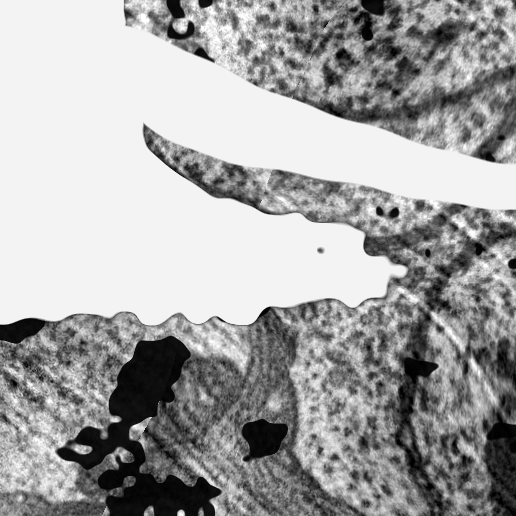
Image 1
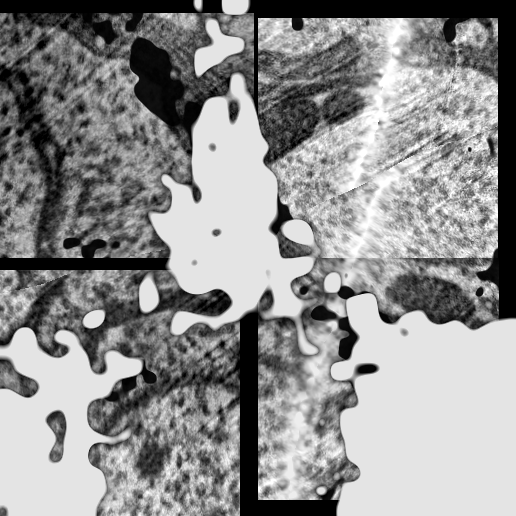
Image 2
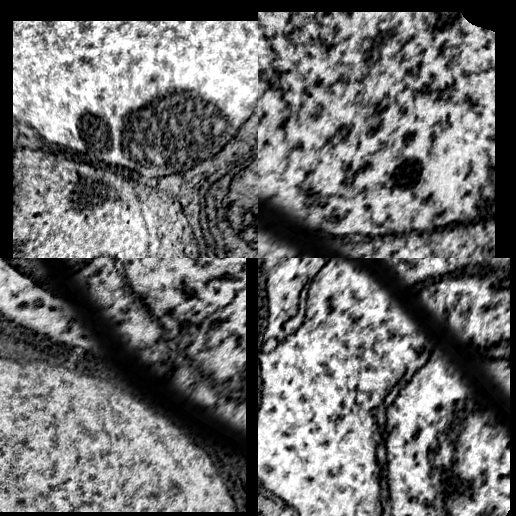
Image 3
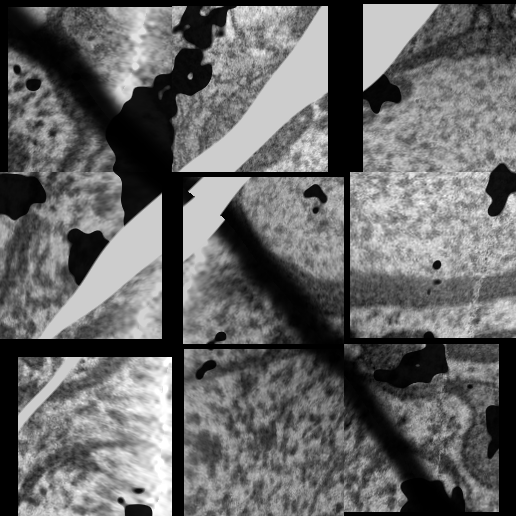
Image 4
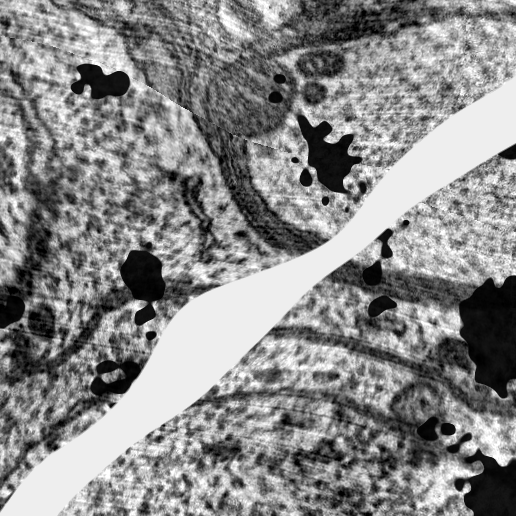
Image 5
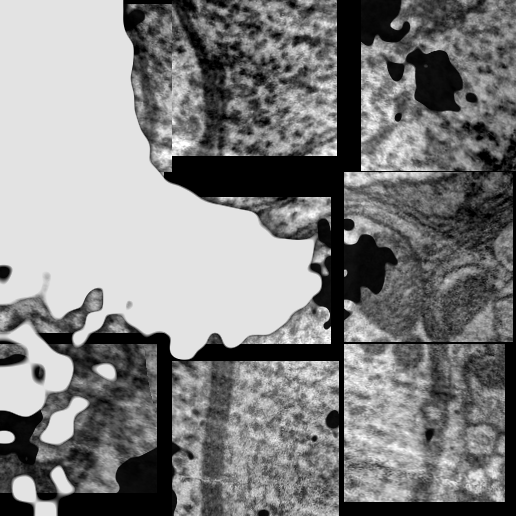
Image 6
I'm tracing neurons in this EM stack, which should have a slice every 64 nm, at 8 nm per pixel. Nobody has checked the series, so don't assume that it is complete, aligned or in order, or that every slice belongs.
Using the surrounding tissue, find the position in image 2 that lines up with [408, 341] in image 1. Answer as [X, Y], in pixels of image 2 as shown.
[66, 228]

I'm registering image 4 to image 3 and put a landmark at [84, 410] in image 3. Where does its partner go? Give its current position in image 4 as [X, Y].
[451, 250]

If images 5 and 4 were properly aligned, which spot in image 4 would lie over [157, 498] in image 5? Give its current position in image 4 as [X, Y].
[206, 492]

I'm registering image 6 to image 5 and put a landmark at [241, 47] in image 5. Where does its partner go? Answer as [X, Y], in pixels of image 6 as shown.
[433, 292]

